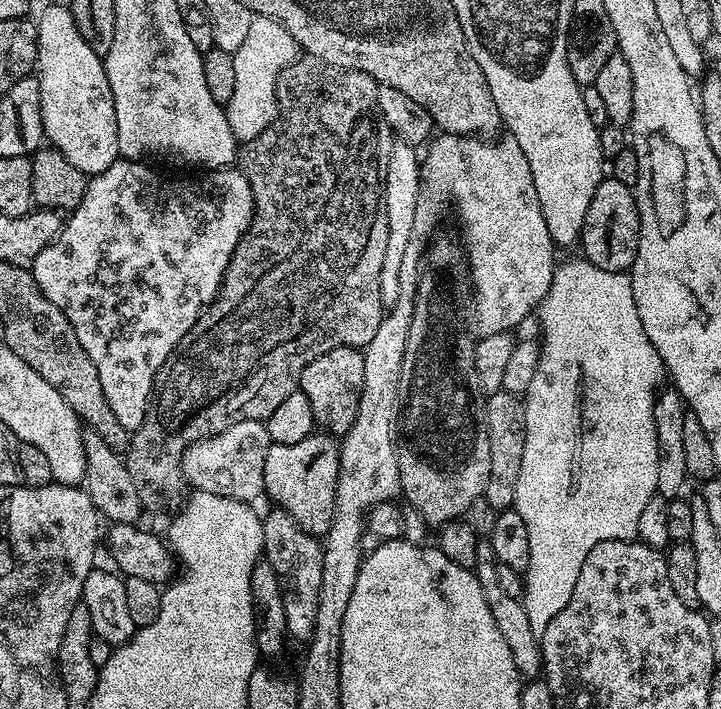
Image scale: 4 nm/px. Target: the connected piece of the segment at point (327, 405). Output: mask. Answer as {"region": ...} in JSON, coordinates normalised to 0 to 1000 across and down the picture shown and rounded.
{"region":[[[465,491],[430,511],[416,529],[415,551],[424,556],[440,599],[451,611],[476,618],[491,601],[505,537],[505,499],[498,491]]]}

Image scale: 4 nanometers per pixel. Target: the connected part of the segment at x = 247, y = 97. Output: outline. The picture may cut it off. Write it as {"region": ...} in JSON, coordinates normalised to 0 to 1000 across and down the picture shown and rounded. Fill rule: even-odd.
{"region":[[[351,21],[347,42],[341,48],[341,63],[344,65],[322,75],[325,82],[325,134],[313,148],[319,183],[333,200],[358,195],[358,189],[363,189],[363,183],[369,183],[377,176],[377,171],[386,162],[383,117],[388,102],[404,93],[406,85],[413,79],[411,55],[386,30],[374,27],[373,23]],[[354,56],[356,65],[361,66],[356,73],[350,69]]]}

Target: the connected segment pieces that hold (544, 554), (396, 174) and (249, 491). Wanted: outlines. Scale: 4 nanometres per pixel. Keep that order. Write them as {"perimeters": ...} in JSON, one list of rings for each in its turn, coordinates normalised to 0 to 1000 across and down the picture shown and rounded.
{"perimeters":[[[[800,364],[800,367],[788,367],[773,371],[771,385],[766,388],[766,402],[757,415],[757,420],[749,427],[746,436],[746,447],[749,446],[749,468],[755,472],[755,480],[749,485],[749,509],[746,511],[746,522],[732,551],[725,554],[724,568],[727,571],[727,633],[724,635],[724,663],[718,663],[718,691],[716,693],[716,708],[713,719],[718,725],[724,725],[724,736],[730,736],[730,748],[735,753],[735,793],[732,794],[731,807],[725,808],[727,834],[724,836],[724,850],[730,860],[730,872],[735,872],[735,883],[745,891],[752,893],[757,889],[757,883],[763,883],[763,872],[768,872],[768,866],[774,866],[774,860],[779,860],[785,855],[785,849],[791,849],[791,838],[796,838],[796,821],[802,821],[802,804],[807,804],[807,793],[813,793],[813,781],[818,781],[818,776],[824,776],[824,770],[829,770],[829,764],[840,764],[842,762],[875,762],[882,756],[885,748],[885,729],[890,726],[890,719],[896,715],[896,708],[902,708],[904,701],[911,698],[910,687],[913,685],[913,654],[915,652],[915,636],[913,635],[913,612],[907,601],[907,573],[913,563],[913,549],[917,546],[915,535],[922,535],[924,520],[921,512],[915,509],[913,494],[907,494],[907,488],[902,482],[902,477],[896,477],[896,465],[890,460],[890,449],[885,449],[885,432],[879,426],[879,409],[877,408],[877,392],[871,384],[847,384],[846,381],[829,381],[829,375],[824,375],[818,368]]],[[[562,200],[545,202],[538,219],[535,234],[535,257],[533,258],[533,283],[535,285],[535,313],[538,315],[538,334],[535,336],[535,364],[530,370],[530,392],[527,408],[534,430],[549,427],[555,417],[555,377],[558,362],[563,358],[563,347],[569,336],[569,319],[574,319],[574,291],[577,275],[583,267],[583,234],[578,210]]],[[[343,592],[326,597],[311,608],[284,614],[270,619],[257,636],[250,640],[251,673],[266,683],[273,693],[297,695],[302,700],[316,700],[322,704],[340,708],[355,708],[359,700],[368,698],[366,693],[366,653],[372,640],[372,605],[359,592]]]]}

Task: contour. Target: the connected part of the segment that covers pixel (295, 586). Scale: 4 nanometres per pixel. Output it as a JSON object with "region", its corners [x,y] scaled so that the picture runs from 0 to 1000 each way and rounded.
{"region":[[[377,719],[377,724],[368,726],[363,733],[365,743],[365,759],[366,759],[366,774],[365,774],[365,788],[373,790],[373,793],[380,798],[380,804],[386,810],[386,815],[388,817],[388,829],[394,835],[394,853],[397,855],[397,883],[399,884],[401,898],[406,904],[419,903],[419,906],[427,906],[433,901],[433,896],[436,894],[436,880],[441,877],[441,841],[438,835],[447,838],[447,793],[449,791],[449,769],[445,766],[442,760],[437,756],[431,756],[429,750],[419,749],[415,742],[408,736],[408,731],[399,726],[398,722],[393,719]]]}

